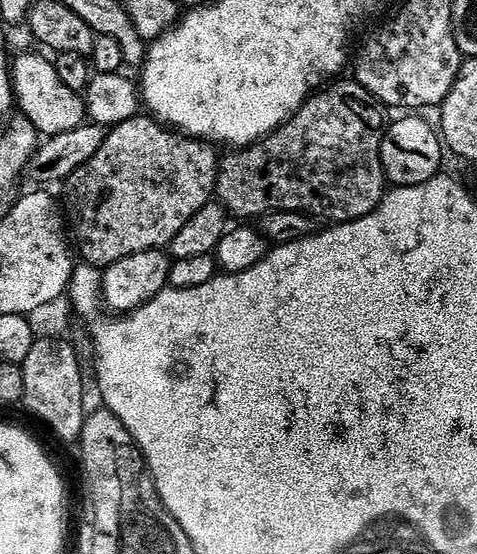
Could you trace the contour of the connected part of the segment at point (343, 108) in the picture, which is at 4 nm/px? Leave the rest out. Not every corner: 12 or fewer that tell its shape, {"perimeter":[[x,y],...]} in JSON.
{"perimeter":[[358,80],[312,93],[220,161],[239,220],[369,216],[384,111]]}

